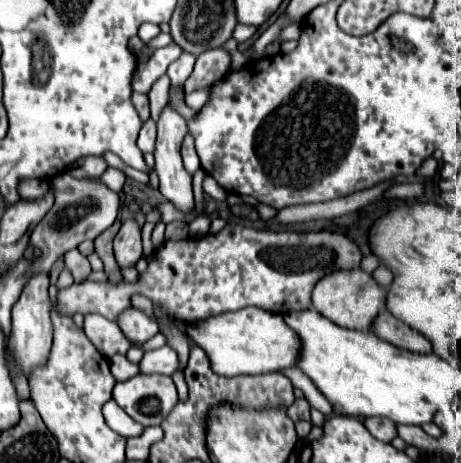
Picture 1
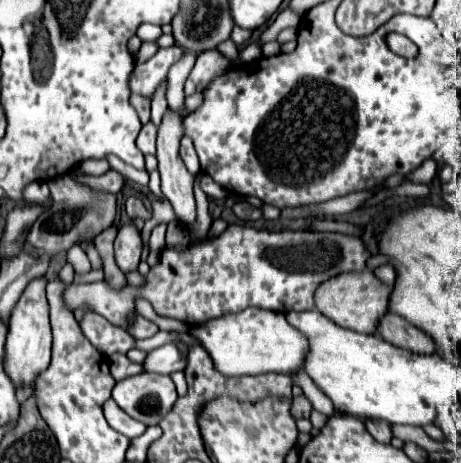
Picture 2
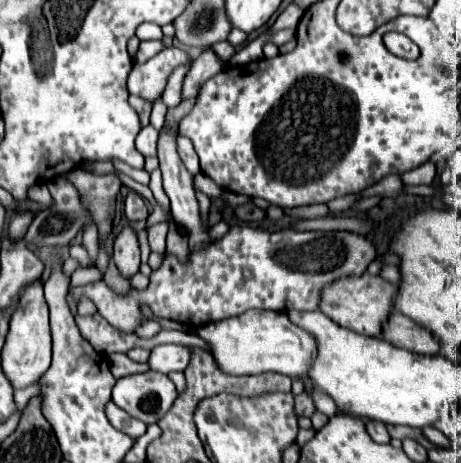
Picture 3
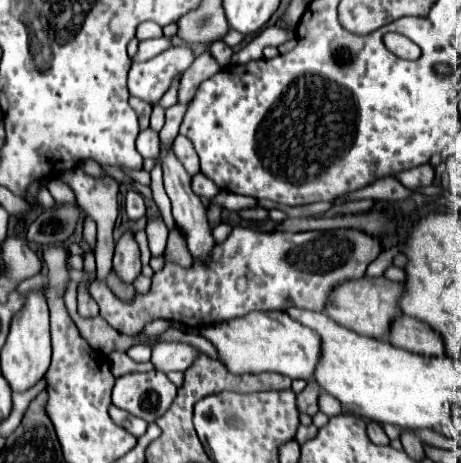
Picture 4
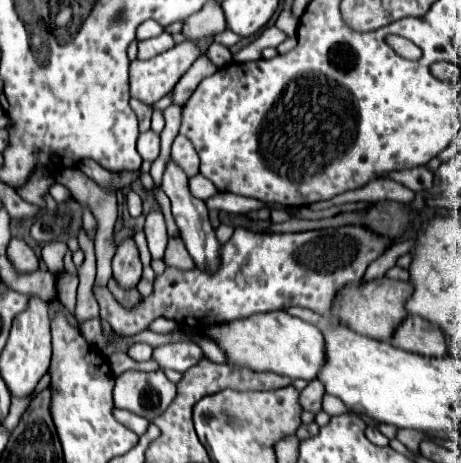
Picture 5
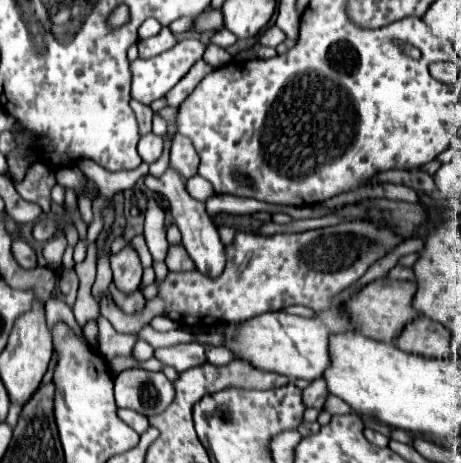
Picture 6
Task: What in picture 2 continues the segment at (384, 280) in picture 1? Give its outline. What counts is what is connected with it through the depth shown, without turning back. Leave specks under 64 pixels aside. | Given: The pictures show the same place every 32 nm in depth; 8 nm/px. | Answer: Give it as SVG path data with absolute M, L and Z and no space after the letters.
M390 264L378 266L378 268L374 270L374 274L376 274L376 278L378 278L382 284L388 284L388 286L394 284L394 276L396 276L396 272L394 272L394 268L392 268Z

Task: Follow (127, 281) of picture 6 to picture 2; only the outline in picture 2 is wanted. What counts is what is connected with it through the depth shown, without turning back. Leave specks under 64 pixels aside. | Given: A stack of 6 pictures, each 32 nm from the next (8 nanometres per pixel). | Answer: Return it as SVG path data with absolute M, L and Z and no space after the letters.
M132 222L124 224L118 230L118 236L114 240L114 254L116 254L116 264L120 266L122 272L130 272L138 268L142 254L142 240L138 228Z

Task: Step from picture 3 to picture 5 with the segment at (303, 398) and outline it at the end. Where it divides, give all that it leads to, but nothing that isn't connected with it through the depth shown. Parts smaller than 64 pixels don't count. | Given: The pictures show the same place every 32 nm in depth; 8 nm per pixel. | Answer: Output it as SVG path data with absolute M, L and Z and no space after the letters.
M320 380L308 382L308 386L300 392L300 406L302 406L302 410L314 412L314 414L320 412L322 394L324 394L324 386L320 386Z

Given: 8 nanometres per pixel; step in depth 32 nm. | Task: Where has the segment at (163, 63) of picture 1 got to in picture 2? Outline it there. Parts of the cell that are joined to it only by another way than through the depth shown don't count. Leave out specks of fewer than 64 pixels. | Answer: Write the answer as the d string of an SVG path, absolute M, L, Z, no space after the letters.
M170 46L170 48L160 48L148 62L138 64L132 72L130 78L130 90L134 94L142 94L142 96L152 96L154 90L158 88L158 84L166 78L168 68L180 60L184 54L184 50L180 46Z

